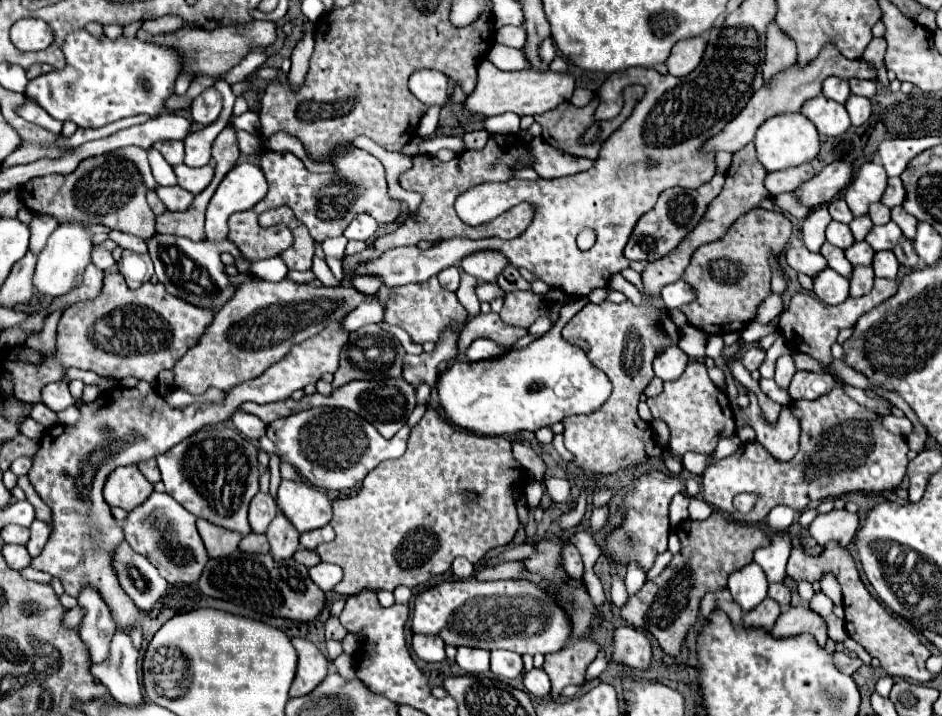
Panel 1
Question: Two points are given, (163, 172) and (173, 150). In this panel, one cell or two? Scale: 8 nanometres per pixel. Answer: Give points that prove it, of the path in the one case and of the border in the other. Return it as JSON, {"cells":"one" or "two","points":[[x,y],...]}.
{"cells":"two","points":[[152,148],[157,149],[167,160],[167,163],[170,163],[174,168]]}

